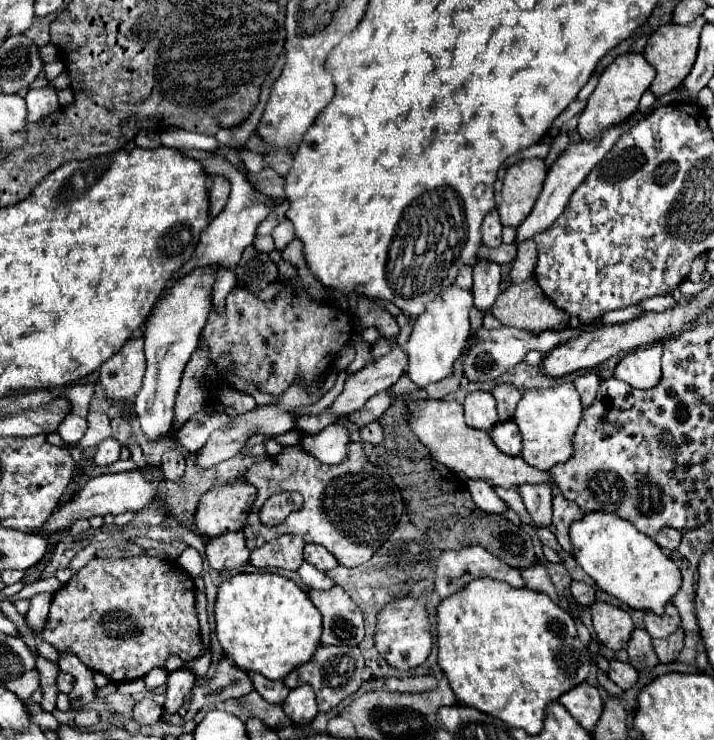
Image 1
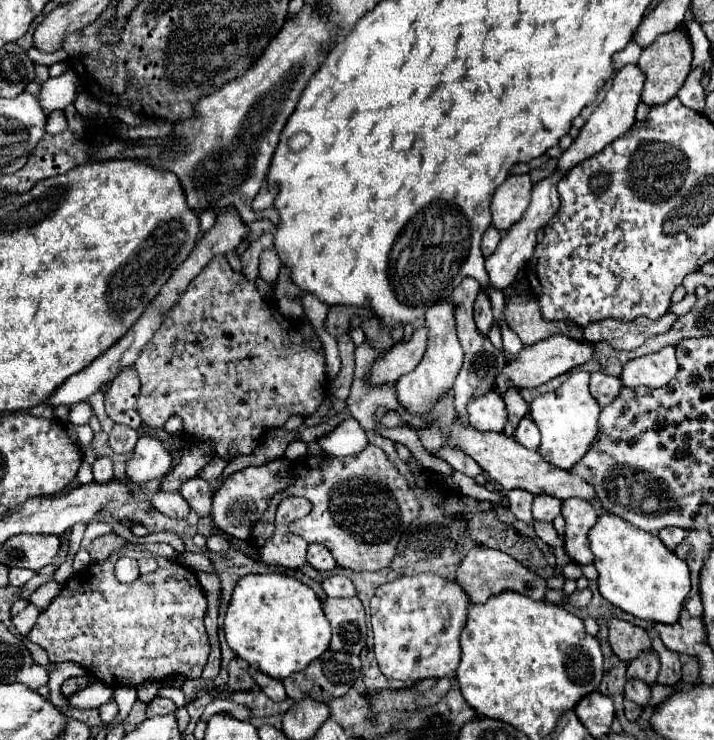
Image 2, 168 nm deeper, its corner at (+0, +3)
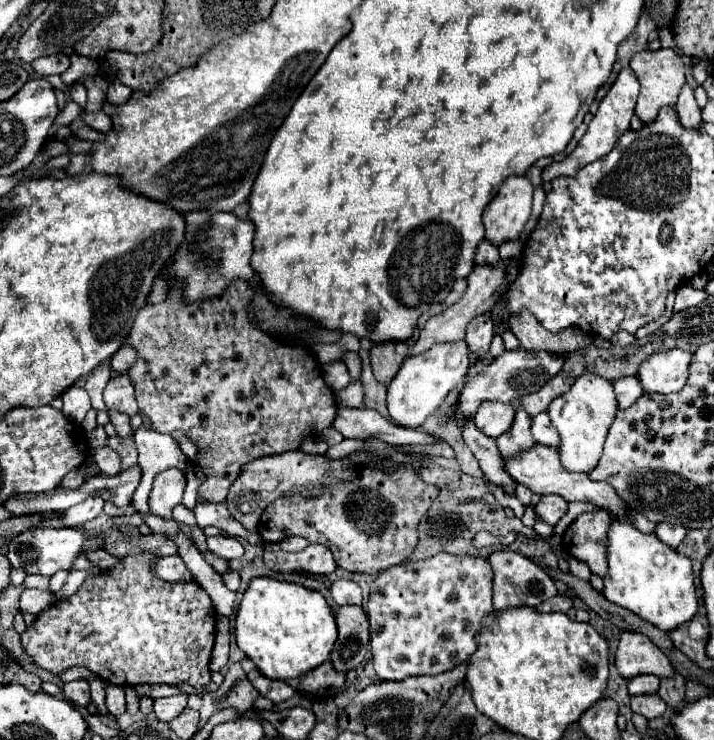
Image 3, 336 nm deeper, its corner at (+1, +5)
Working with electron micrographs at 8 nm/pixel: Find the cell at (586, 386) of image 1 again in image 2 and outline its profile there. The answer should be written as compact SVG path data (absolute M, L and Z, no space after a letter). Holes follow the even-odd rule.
M602 371L590 373L590 393L596 397L600 407L606 407L610 401L614 401L620 387L622 387L622 381L618 377L604 375Z

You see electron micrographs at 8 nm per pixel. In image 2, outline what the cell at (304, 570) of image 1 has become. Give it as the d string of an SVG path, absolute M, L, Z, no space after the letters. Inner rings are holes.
M332 575L322 581L322 589L326 591L328 597L352 597L354 595L354 585L348 577L344 575Z

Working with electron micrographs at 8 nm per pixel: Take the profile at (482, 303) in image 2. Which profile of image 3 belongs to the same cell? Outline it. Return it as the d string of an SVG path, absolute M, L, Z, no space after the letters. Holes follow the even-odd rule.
M481 315L479 319L473 319L469 325L467 325L467 335L465 335L465 341L469 345L469 351L479 359L483 361L487 355L489 355L489 345L491 345L491 339L493 339L493 323L489 319L489 315Z

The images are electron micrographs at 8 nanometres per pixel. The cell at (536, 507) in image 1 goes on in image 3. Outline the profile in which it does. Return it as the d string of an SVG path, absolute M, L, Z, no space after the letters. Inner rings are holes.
M543 495L541 501L535 505L535 511L541 515L543 521L555 525L567 513L567 501L561 495Z

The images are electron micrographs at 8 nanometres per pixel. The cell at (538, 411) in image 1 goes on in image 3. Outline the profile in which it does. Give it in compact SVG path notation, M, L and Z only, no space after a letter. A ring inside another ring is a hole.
M581 375L571 387L571 391L567 391L563 397L557 397L549 405L547 413L551 417L551 423L561 433L561 445L559 445L561 463L569 471L591 473L597 467L601 451L603 451L603 441L607 437L607 431L617 411L619 411L617 395L611 387L611 381L595 377L595 375Z

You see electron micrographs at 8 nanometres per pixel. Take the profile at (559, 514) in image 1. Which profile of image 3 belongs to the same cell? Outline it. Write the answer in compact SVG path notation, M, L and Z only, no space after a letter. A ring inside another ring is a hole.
M603 511L581 513L561 537L561 547L567 555L589 565L593 575L605 577L607 573L607 527L613 523L613 517Z

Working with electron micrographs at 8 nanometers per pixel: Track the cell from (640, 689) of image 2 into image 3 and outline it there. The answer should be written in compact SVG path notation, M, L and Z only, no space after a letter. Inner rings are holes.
M639 695L631 697L631 709L633 713L641 713L645 719L655 719L665 713L667 705L659 699L659 695Z

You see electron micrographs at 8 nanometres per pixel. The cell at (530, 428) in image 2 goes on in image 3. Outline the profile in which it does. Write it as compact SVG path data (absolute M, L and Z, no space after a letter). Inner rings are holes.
M539 413L537 417L533 417L531 431L533 431L533 437L539 445L559 447L559 431L555 431L555 427L551 427L547 413Z

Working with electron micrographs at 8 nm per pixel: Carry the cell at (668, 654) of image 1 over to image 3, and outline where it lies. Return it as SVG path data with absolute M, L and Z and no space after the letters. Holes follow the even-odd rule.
M677 673L673 679L661 679L659 687L659 697L669 705L669 707L679 707L685 697L685 679Z

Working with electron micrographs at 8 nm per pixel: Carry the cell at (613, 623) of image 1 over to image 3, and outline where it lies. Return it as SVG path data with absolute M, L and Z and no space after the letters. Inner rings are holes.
M623 631L615 655L615 667L621 677L633 679L635 675L675 677L675 669L661 649L643 633Z

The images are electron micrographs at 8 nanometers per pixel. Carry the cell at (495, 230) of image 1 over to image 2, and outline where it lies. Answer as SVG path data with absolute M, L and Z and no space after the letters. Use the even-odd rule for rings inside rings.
M488 227L486 231L484 231L484 237L482 237L482 253L484 253L484 257L488 257L488 255L492 255L494 251L496 251L496 247L498 247L498 243L500 243L500 231L496 231L496 227Z

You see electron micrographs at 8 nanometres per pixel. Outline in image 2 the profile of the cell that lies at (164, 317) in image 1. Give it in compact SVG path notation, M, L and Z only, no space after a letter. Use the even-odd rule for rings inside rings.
M140 435L126 473L136 483L146 483L156 477L164 477L170 469L170 453L164 443L154 435Z

